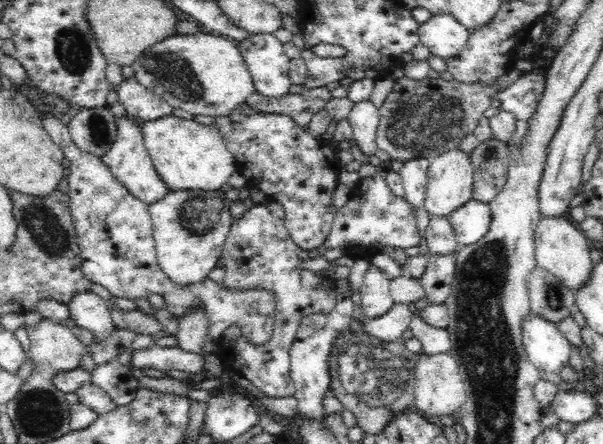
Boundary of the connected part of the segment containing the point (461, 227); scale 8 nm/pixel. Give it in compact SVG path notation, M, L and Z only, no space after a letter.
M470 200L449 215L449 221L460 246L470 246L484 238L492 222L492 212L486 202Z

